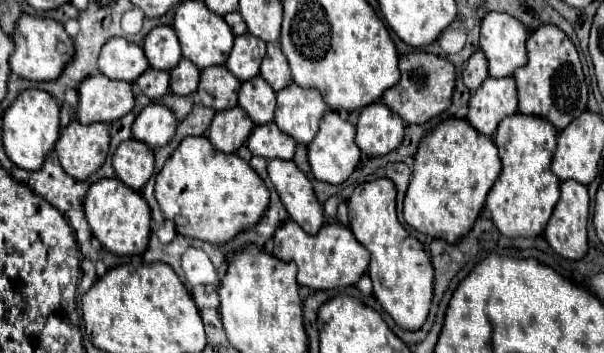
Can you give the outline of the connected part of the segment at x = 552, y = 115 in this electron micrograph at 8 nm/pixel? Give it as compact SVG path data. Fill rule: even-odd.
M542 25L530 33L528 43L528 63L516 69L514 79L518 85L520 113L536 115L550 121L558 131L566 129L582 111L586 111L588 87L582 73L582 63L578 59L572 41L554 25Z

